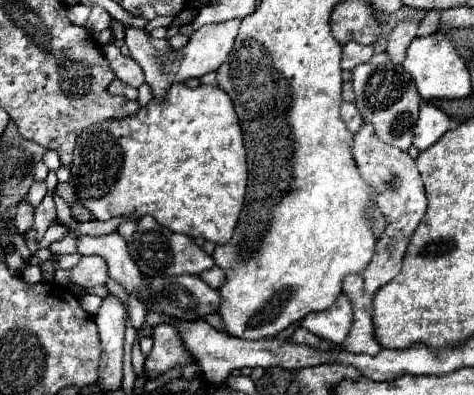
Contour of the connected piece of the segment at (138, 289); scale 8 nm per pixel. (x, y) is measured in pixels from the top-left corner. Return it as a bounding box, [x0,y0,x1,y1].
[77,231,149,301]

